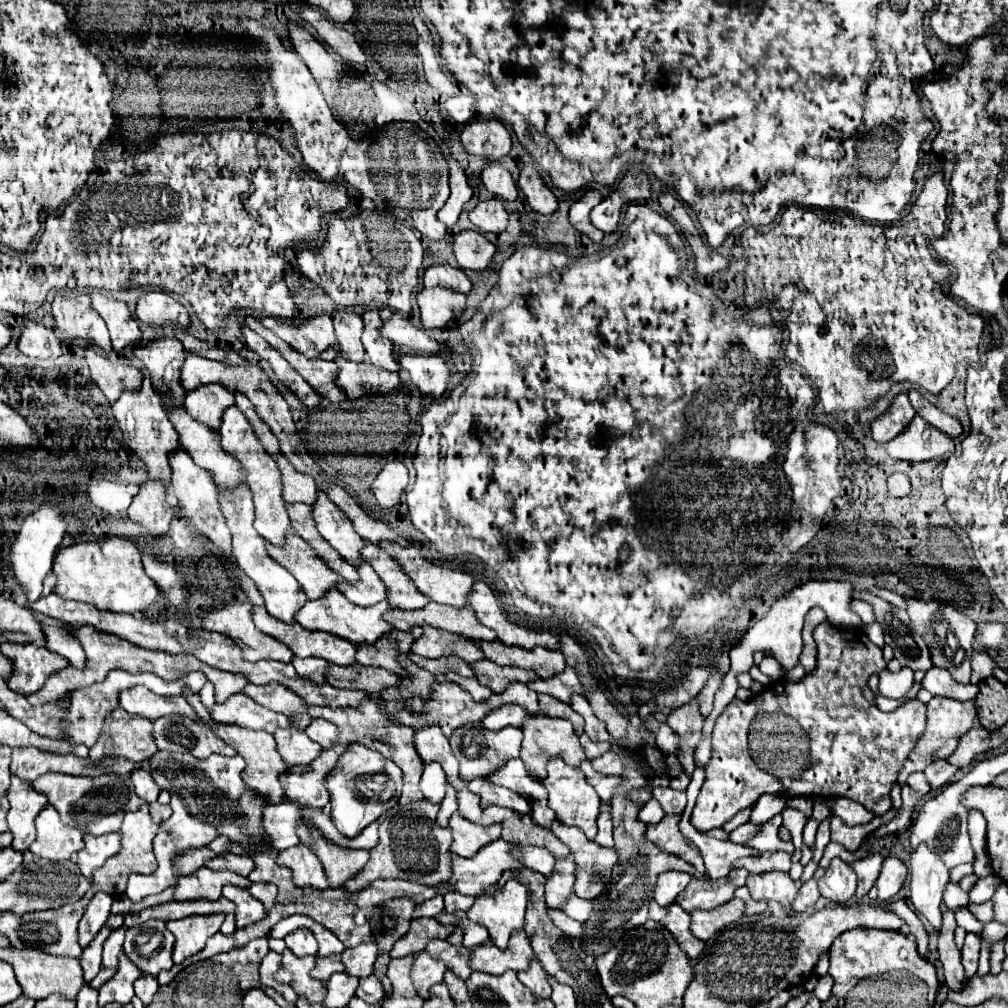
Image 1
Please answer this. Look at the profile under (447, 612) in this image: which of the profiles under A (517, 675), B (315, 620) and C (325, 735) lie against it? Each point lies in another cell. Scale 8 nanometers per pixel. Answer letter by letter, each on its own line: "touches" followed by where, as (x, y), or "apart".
A: apart
B: touches (386, 620)
C: apart

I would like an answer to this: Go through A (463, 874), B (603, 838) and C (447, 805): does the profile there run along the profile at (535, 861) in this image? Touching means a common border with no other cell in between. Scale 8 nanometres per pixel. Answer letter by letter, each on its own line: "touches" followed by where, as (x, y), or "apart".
A: touches (517, 857)
B: apart
C: apart

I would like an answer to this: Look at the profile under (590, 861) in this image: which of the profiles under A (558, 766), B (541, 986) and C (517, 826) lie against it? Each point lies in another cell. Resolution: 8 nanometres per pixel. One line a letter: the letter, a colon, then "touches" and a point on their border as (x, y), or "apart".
A: touches (575, 826)
B: apart
C: touches (561, 841)

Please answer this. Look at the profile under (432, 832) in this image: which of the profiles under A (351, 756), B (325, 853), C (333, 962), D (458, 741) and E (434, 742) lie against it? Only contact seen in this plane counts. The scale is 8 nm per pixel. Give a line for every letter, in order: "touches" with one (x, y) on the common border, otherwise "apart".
A: touches (388, 810)
B: touches (353, 877)
C: apart
D: apart
E: apart

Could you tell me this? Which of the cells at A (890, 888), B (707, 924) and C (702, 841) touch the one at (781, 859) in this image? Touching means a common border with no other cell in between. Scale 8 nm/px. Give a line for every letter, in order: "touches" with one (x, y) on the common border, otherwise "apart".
A: apart
B: apart
C: touches (747, 857)

